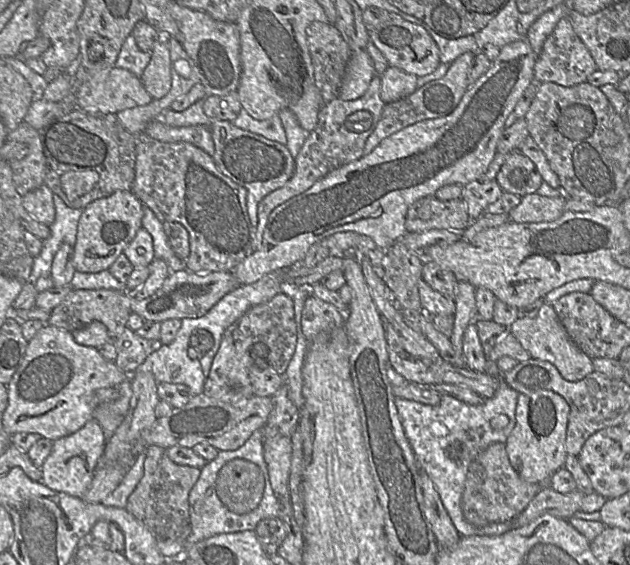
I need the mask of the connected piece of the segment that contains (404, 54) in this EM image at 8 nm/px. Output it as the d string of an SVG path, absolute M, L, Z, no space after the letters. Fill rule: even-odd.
M402 18L389 19L370 30L369 36L391 67L422 77L434 72L441 64L439 48L427 30Z

